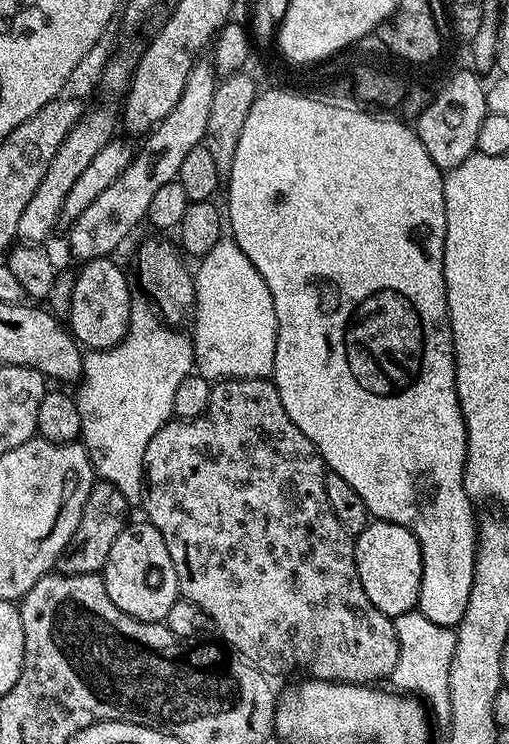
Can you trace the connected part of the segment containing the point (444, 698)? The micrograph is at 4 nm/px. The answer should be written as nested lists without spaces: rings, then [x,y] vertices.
[[[418,610],[395,617],[398,634],[398,666],[394,666],[390,684],[401,694],[419,698],[430,709],[431,715],[442,722],[450,714],[450,662],[454,658],[456,633],[446,626],[430,622]]]

